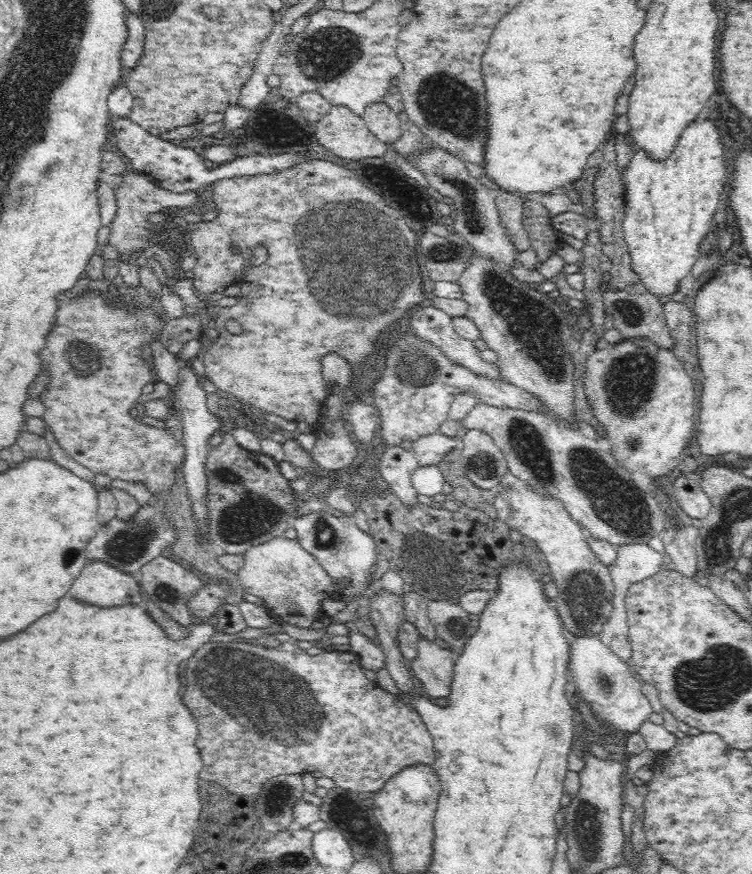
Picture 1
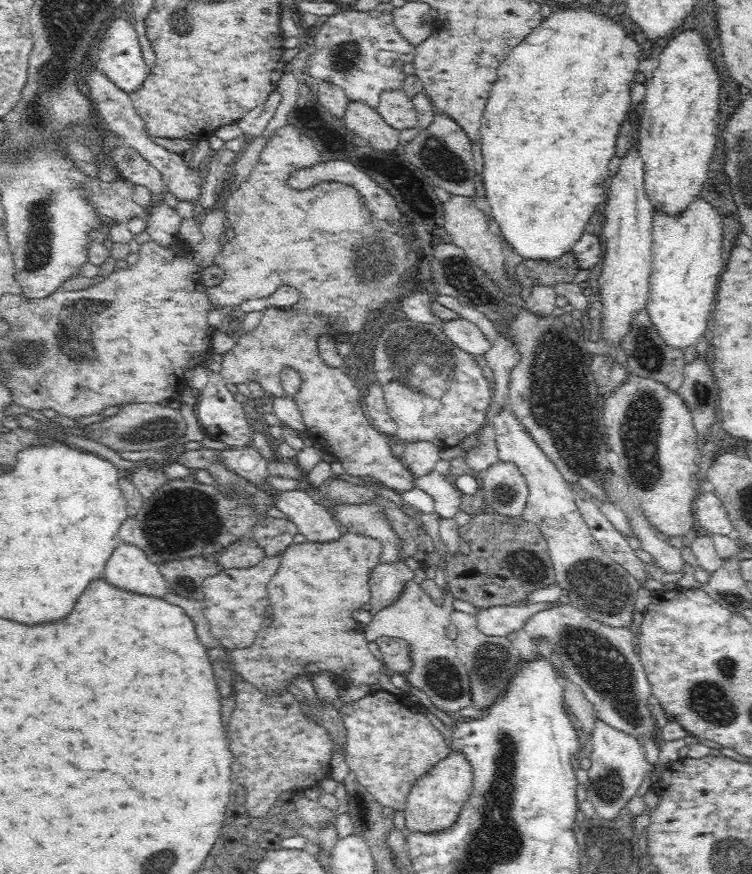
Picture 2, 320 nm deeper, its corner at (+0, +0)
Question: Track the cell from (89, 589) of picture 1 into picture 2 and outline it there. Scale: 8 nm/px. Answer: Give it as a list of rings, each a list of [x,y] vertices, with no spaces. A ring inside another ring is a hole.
[[[121,543],[105,562],[101,577],[124,592],[164,599],[170,591],[157,565],[131,544]]]

